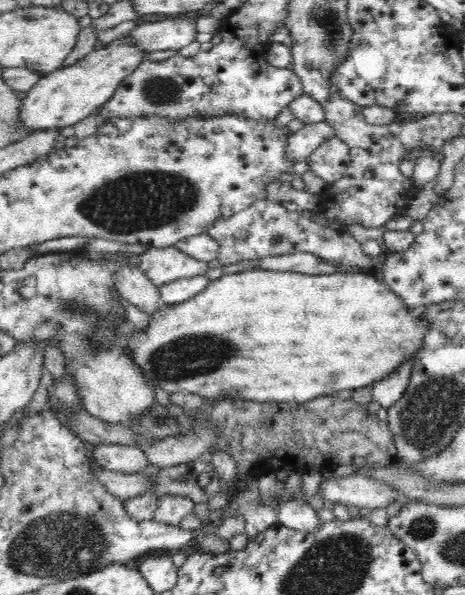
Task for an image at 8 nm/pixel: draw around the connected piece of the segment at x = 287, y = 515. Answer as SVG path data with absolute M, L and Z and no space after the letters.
M288 498L278 505L279 524L297 531L310 532L320 528L322 521L317 516L317 511L302 498Z

